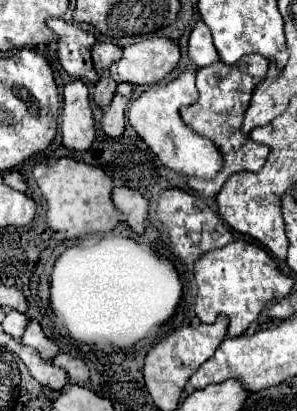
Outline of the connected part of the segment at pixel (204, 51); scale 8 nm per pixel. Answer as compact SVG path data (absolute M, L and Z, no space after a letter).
M197 22L191 38L189 38L189 58L201 68L217 62L217 50L213 48L213 40L209 36L209 28L203 22Z

